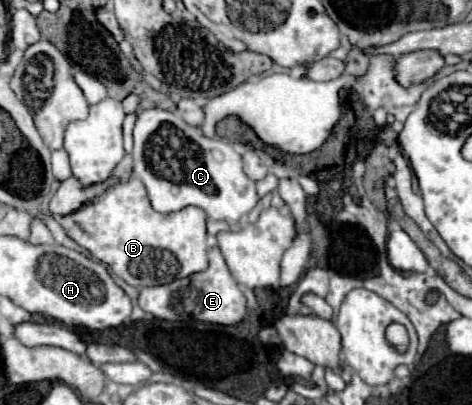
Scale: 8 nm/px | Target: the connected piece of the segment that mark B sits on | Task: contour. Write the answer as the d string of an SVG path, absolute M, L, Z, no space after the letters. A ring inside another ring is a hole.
M130 178L122 184L116 184L108 192L104 192L94 204L86 206L84 210L78 210L70 216L58 218L60 226L66 230L66 234L82 248L90 252L90 256L98 262L104 262L112 274L122 278L130 286L158 286L168 284L176 278L186 278L190 274L202 272L208 266L208 246L206 246L206 214L204 210L196 206L188 206L180 212L172 214L160 214L156 212L146 196L146 188L140 180Z

